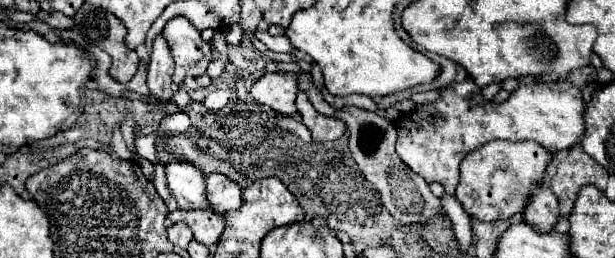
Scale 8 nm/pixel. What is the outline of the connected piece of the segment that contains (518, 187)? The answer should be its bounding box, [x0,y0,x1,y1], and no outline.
[455,141,553,221]

